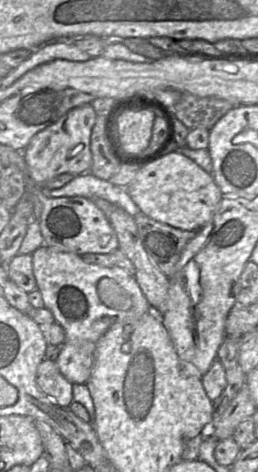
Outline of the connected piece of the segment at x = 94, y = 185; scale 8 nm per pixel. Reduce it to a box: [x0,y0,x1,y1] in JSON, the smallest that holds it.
[49,174,140,217]

